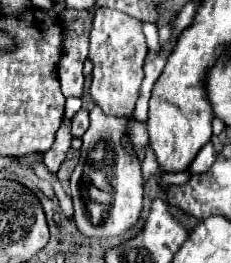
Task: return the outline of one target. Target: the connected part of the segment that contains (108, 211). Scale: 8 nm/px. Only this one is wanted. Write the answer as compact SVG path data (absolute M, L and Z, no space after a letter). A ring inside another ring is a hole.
M93 107L89 115L91 115L91 125L81 137L83 139L81 157L71 173L69 195L73 199L73 209L75 209L73 219L77 229L87 237L101 239L125 233L139 219L143 205L143 173L141 173L141 161L137 159L135 147L127 135L129 121L135 117L105 115L99 107ZM97 189L107 191L109 195L97 195Z

